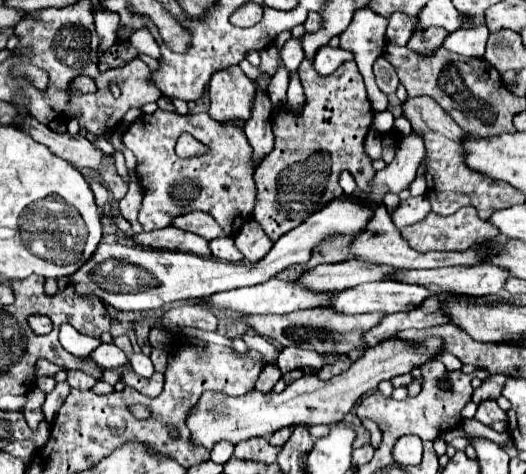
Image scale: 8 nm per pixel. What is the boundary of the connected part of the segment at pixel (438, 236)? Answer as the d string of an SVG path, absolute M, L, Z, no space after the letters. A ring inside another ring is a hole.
M460 208L452 216L440 216L436 212L430 212L424 220L400 230L402 238L418 252L428 252L428 250L466 250L474 246L476 242L488 242L490 234L500 234L500 230L478 216L474 208Z

